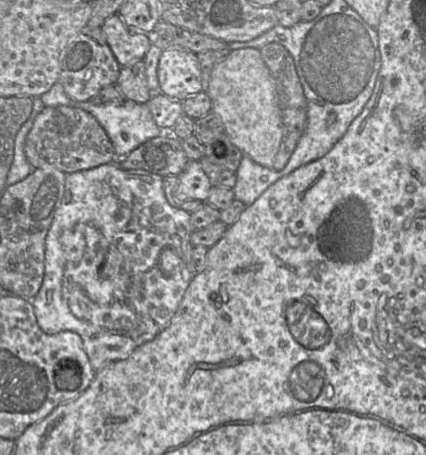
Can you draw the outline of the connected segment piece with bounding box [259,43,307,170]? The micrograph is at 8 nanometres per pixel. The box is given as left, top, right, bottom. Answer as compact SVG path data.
M270 43L259 50L263 61L276 82L277 87L278 103L283 124L283 138L279 151L275 157L273 167L275 170L282 170L288 163L305 130L307 124L307 103L302 85L296 72L293 58L286 48L277 43Z

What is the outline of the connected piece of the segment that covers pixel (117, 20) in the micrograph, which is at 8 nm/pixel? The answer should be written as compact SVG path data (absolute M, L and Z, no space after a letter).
M119 14L109 16L101 28L121 66L132 61L143 60L152 45L147 33L131 30Z

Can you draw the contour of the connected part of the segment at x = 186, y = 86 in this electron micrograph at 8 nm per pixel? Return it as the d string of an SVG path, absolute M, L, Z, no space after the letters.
M163 50L157 75L159 91L172 99L183 101L200 91L207 91L198 56L191 50Z

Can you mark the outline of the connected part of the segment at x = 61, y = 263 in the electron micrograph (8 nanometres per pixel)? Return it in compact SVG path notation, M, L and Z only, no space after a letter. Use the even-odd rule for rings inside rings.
M108 163L95 168L66 173L65 189L61 203L55 213L45 240L45 273L37 295L31 300L36 320L43 332L54 335L63 331L77 333L83 348L96 373L105 366L125 359L138 347L153 340L171 322L183 296L193 279L191 234L195 229L191 224L191 214L172 206L165 197L163 177L143 169L123 169L117 163Z

